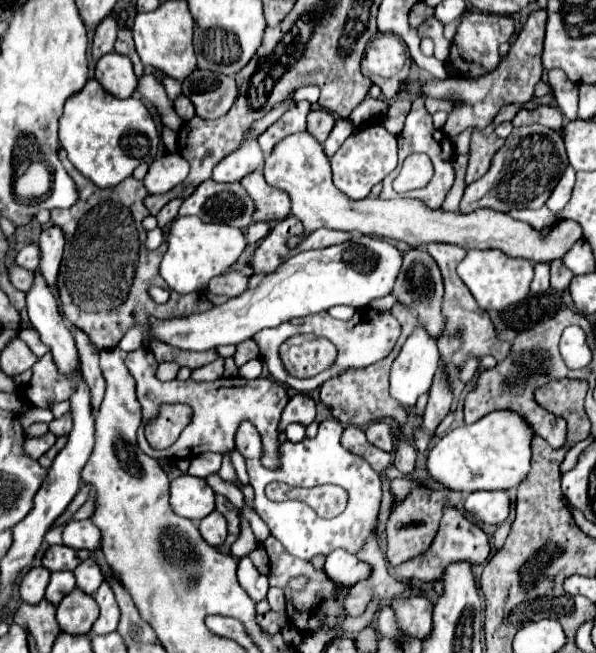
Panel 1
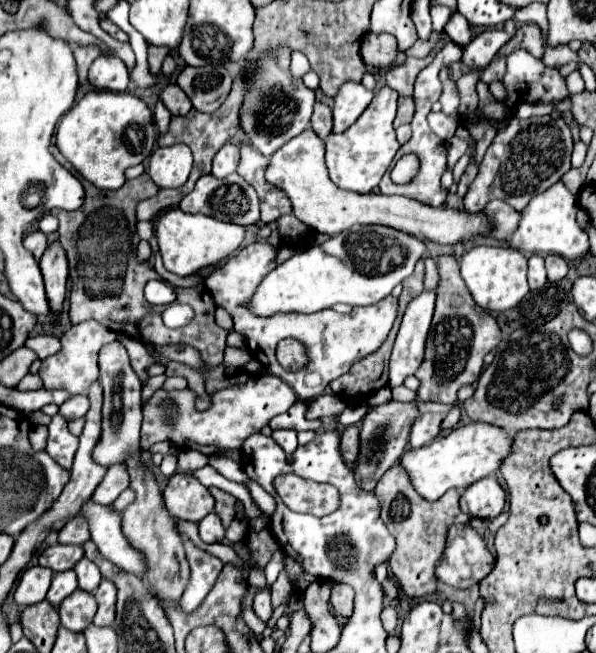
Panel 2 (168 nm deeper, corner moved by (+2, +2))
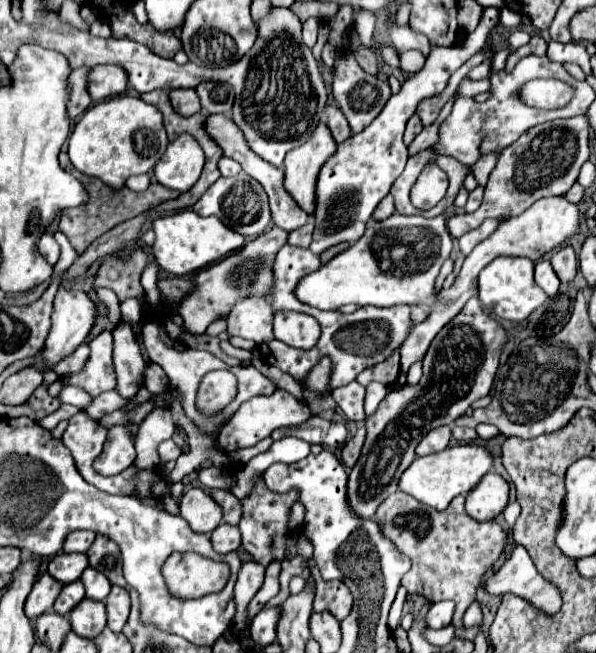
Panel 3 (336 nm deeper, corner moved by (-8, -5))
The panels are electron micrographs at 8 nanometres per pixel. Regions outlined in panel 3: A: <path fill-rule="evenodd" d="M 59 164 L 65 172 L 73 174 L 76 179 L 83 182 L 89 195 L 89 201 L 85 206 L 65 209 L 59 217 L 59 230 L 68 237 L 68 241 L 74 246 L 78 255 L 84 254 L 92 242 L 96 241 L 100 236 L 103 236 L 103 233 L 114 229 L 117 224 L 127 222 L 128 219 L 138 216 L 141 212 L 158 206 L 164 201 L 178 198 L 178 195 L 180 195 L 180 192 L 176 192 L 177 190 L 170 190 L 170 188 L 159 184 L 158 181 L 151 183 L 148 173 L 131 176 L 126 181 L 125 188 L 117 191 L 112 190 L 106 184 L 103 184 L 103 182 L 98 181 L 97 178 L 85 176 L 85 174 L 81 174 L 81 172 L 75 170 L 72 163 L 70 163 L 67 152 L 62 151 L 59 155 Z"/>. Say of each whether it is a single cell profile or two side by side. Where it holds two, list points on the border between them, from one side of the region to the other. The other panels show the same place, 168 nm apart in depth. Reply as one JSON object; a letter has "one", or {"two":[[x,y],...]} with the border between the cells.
{"A":{"two":[[150,182],[149,186],[141,191],[125,187]]}}

